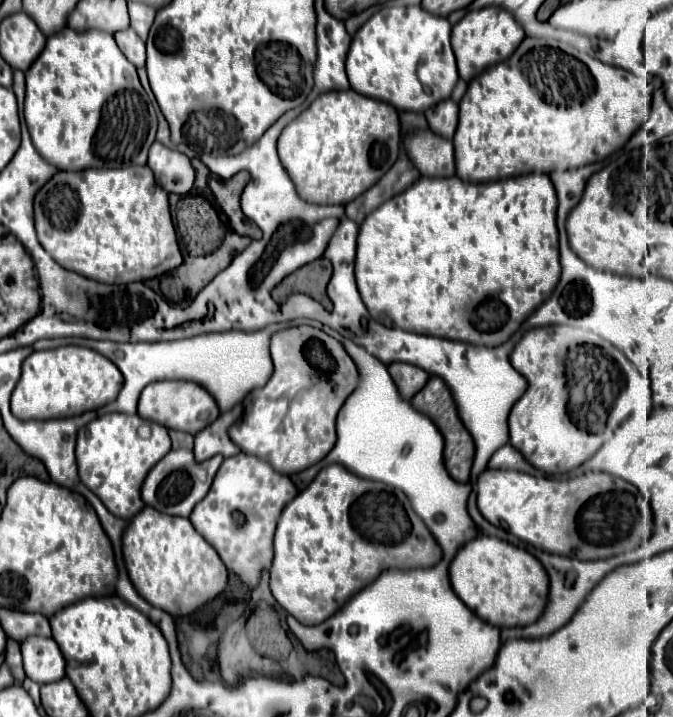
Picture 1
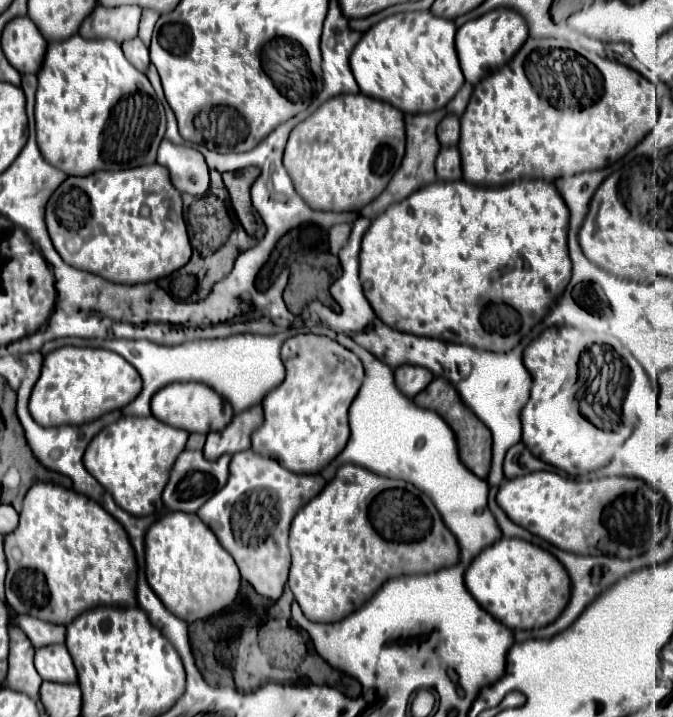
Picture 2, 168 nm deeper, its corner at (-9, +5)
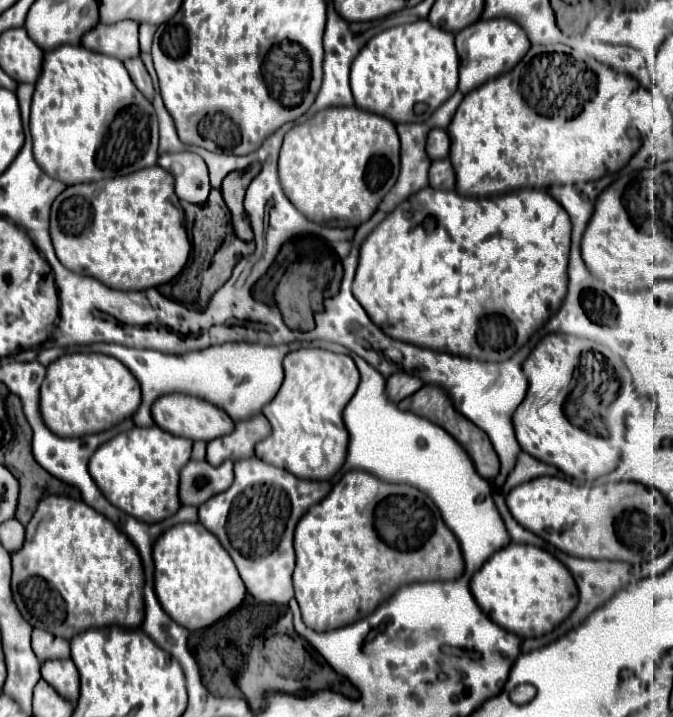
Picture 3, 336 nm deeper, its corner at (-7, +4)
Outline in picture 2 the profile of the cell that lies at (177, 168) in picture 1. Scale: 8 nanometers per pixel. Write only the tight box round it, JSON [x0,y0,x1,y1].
[157,140,209,196]

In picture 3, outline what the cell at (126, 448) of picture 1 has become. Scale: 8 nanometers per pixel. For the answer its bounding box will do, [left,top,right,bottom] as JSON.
[89,425,193,523]

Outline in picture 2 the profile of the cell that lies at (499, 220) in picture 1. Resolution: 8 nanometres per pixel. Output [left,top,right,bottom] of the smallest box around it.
[361,180,571,352]

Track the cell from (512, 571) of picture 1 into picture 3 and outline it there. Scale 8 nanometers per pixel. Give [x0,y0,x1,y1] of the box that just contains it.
[471,543,577,637]

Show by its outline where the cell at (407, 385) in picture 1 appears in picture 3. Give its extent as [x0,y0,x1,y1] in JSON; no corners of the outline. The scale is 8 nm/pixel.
[387,373,423,403]

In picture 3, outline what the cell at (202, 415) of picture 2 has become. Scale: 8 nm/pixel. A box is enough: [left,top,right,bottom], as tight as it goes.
[151,393,235,441]

